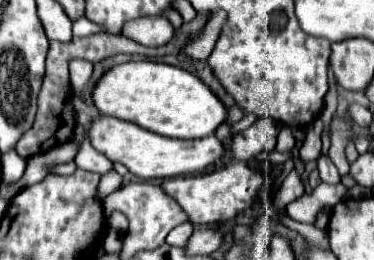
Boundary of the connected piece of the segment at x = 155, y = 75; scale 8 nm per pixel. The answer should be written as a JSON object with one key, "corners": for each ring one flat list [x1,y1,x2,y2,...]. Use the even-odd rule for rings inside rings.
{"corners":[[150,60,112,66,94,84,92,102,100,114,134,122,140,128,160,136,184,140,210,136,226,118,226,108,202,84,202,80,198,80,190,72,178,70,168,64,154,64]]}

